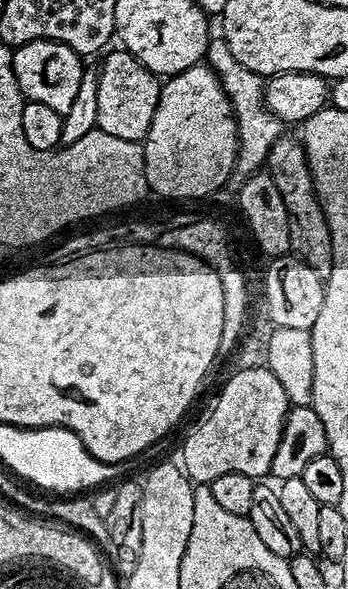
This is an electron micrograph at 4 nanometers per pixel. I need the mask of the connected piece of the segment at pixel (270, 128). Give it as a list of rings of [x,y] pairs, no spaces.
[[[216,35],[209,40],[206,64],[219,78],[220,86],[232,104],[232,116],[236,118],[236,137],[240,142],[236,148],[236,162],[232,168],[230,185],[233,190],[239,191],[245,179],[267,162],[272,144],[282,135],[282,123],[263,102],[265,78],[250,71],[250,67],[242,67],[242,63],[234,59],[223,36]]]

